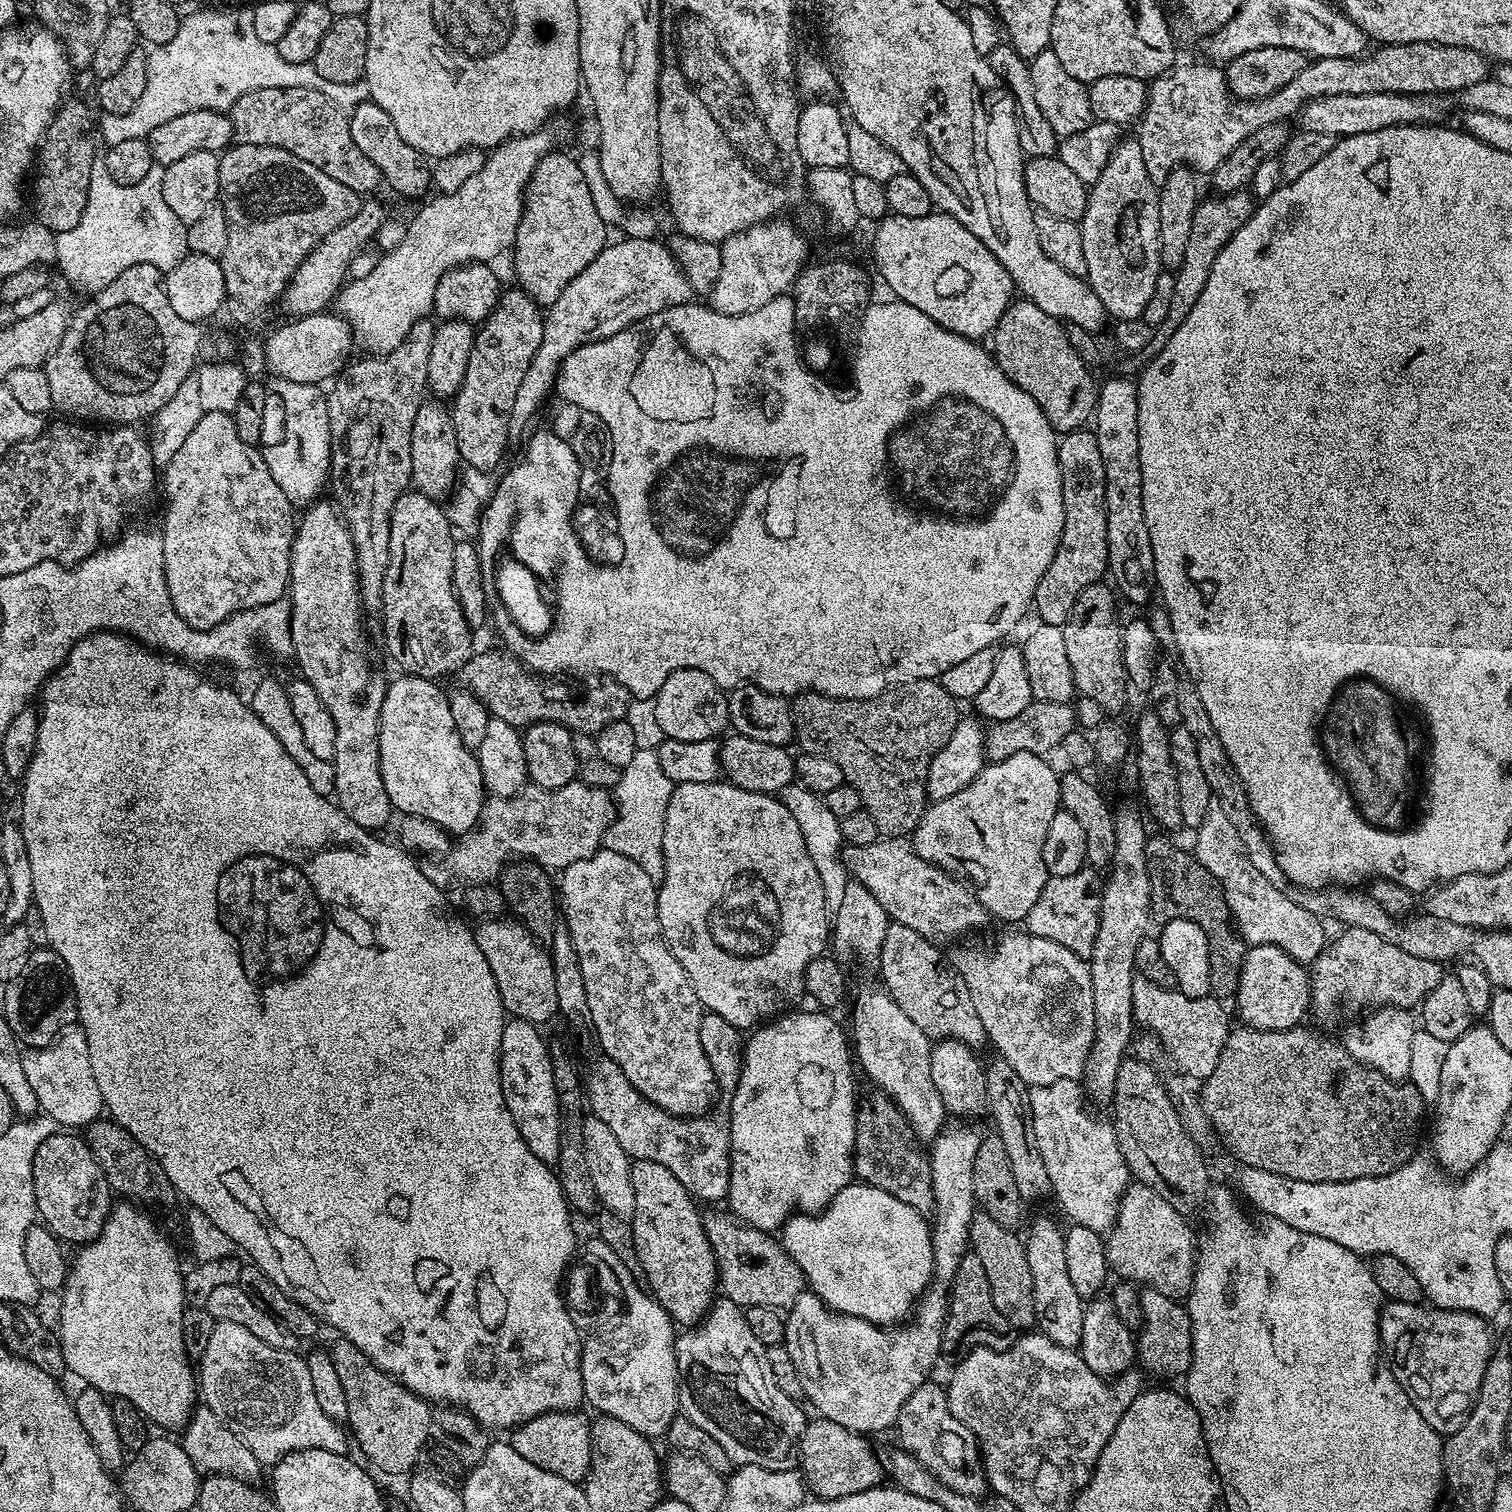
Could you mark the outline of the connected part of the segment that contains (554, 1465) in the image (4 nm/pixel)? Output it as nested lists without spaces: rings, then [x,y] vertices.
[[[583,1411],[547,1412],[527,1420],[525,1424],[517,1424],[510,1432],[510,1443],[526,1462],[534,1462],[534,1466],[542,1466],[542,1470],[550,1470],[550,1474],[558,1474],[558,1478],[566,1478],[570,1482],[580,1484],[590,1470],[590,1430],[592,1420],[583,1416]]]

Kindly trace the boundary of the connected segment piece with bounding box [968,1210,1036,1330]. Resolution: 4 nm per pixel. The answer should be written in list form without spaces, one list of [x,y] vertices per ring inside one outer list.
[[[978,1210],[971,1218],[968,1241],[973,1255],[980,1258],[982,1266],[985,1267],[991,1301],[994,1302],[998,1312],[1007,1318],[1013,1329],[1028,1330],[1036,1321],[1033,1274],[1026,1259],[1023,1239],[1016,1235],[1018,1234],[1013,1229],[999,1226],[992,1216],[983,1210]]]

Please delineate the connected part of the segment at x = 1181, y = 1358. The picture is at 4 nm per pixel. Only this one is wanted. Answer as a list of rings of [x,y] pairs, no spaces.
[[[1144,1288],[1140,1293],[1140,1301],[1142,1302],[1144,1326],[1138,1332],[1138,1360],[1141,1365],[1144,1363],[1143,1371],[1161,1376],[1164,1379],[1161,1381],[1164,1382],[1172,1382],[1168,1380],[1174,1379],[1175,1376],[1183,1377],[1192,1361],[1192,1323],[1188,1317],[1187,1307],[1181,1301],[1170,1298],[1153,1288]]]

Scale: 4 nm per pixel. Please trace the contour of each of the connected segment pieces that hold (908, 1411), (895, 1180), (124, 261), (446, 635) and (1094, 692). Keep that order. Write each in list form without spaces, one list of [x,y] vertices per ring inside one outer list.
[[[925,1382],[918,1386],[918,1390],[906,1398],[906,1406],[902,1406],[894,1425],[894,1432],[900,1435],[899,1447],[918,1458],[926,1471],[938,1478],[938,1482],[950,1486],[955,1492],[980,1496],[986,1488],[980,1443],[965,1424],[954,1418],[947,1391],[941,1385],[939,1388],[932,1383]]]
[[[876,1090],[873,1093],[865,1104],[863,1101],[859,1105],[856,1114],[856,1151],[852,1153],[855,1175],[865,1184],[886,1190],[886,1194],[894,1194],[894,1198],[906,1202],[906,1206],[914,1206],[914,1210],[925,1214],[931,1213],[936,1202],[929,1153],[908,1125],[900,1107],[883,1092]]]
[[[98,158],[92,163],[90,170],[90,190],[86,210],[82,210],[82,218],[74,230],[56,233],[56,264],[60,272],[76,288],[85,288],[88,294],[102,291],[122,270],[139,264],[149,264],[160,269],[161,273],[167,274],[182,258],[189,255],[188,250],[188,225],[183,224],[166,206],[166,198],[162,198],[162,178],[164,177],[165,165],[152,163],[150,174],[142,178],[134,186],[122,186],[110,178],[103,159]]]
[[[403,492],[398,502],[394,502],[394,510],[390,514],[390,552],[380,603],[384,612],[384,644],[393,662],[409,676],[439,681],[440,676],[459,673],[474,655],[474,632],[469,628],[462,606],[454,594],[453,574],[454,529],[445,518],[443,507],[433,497],[421,492]]]
[[[1107,583],[1091,584],[1078,594],[1074,610],[1064,623],[1066,655],[1070,657],[1070,670],[1074,674],[1077,693],[1086,698],[1094,698],[1106,714],[1120,714],[1128,700],[1130,685],[1122,662],[1120,645],[1121,621],[1116,621],[1116,600],[1118,596]]]

